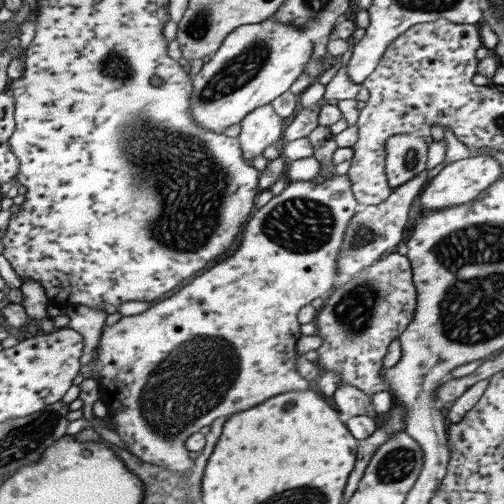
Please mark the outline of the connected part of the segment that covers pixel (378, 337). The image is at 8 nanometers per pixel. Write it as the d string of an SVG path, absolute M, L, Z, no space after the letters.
M394 250L381 256L375 263L363 268L347 282L340 283L337 289L323 299L323 305L317 310L314 322L317 326L316 335L321 338L321 345L316 349L317 358L314 361L323 372L335 372L337 386L349 384L359 388L363 394L371 397L375 392L389 391L389 383L382 376L384 370L381 360L387 352L387 346L397 339L411 322L415 313L415 298L417 298L412 283L412 268L406 256L399 255Z

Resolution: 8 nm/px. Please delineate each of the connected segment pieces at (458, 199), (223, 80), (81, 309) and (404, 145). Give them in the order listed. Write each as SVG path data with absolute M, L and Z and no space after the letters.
M471 156L445 165L435 176L430 178L425 188L419 195L419 206L421 212L427 213L431 210L442 210L467 204L475 200L491 183L501 176L500 164L491 156Z
M275 15L263 22L237 28L193 77L195 89L191 108L195 122L219 134L233 124L240 124L256 108L272 104L293 86L309 54L311 42L301 28L283 24L275 20Z
M71 306L71 328L85 336L85 351L81 359L82 365L87 365L95 358L95 350L100 345L104 326L108 320L108 312L89 306Z
M395 134L385 140L384 171L390 189L405 184L427 169L427 149L423 138L413 134Z

